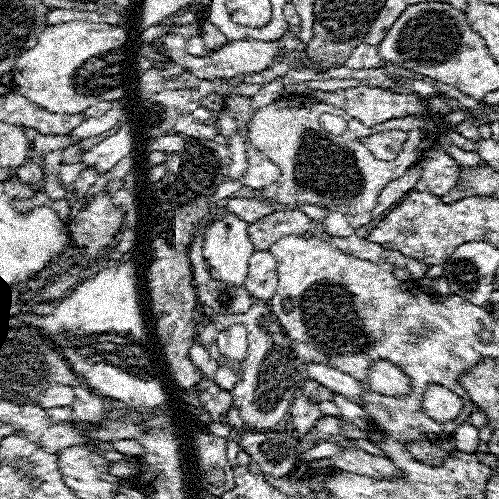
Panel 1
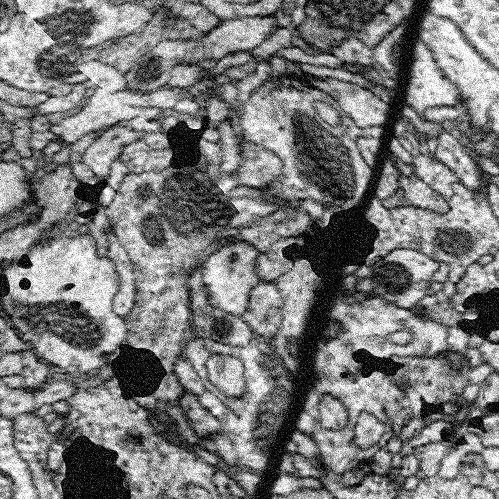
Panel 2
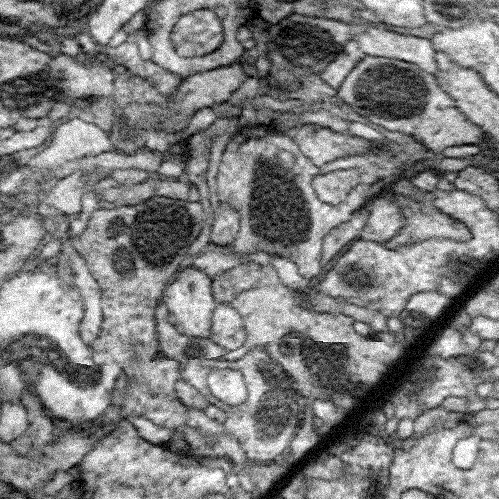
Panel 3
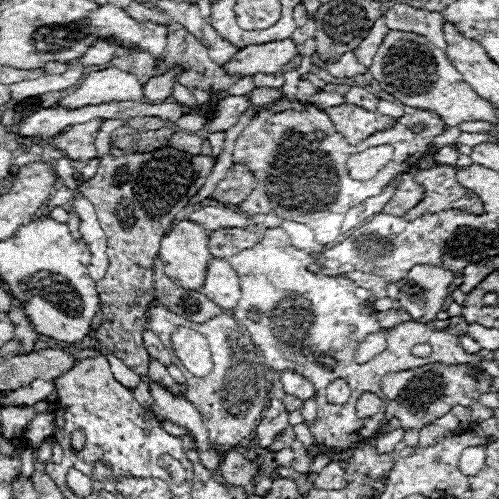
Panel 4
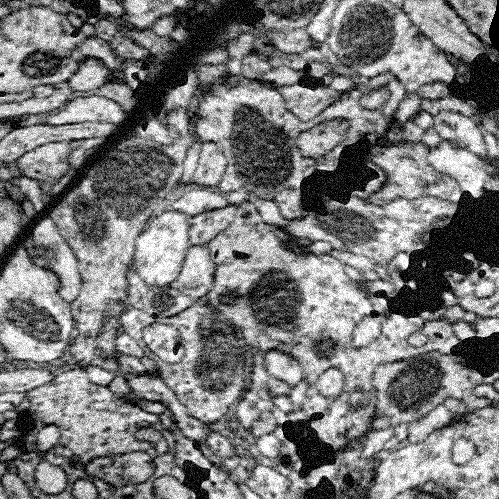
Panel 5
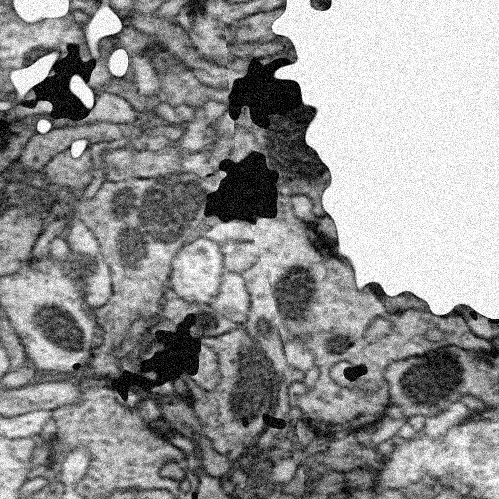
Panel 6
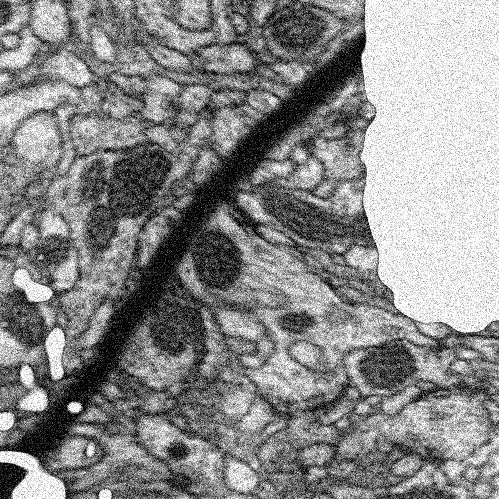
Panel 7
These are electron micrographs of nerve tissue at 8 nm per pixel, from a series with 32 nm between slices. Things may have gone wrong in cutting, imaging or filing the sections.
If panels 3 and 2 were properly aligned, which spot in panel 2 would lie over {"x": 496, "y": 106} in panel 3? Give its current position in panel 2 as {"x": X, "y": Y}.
{"x": 478, "y": 62}

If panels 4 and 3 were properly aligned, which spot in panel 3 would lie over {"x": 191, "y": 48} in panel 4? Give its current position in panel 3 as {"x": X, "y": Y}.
{"x": 139, "y": 89}

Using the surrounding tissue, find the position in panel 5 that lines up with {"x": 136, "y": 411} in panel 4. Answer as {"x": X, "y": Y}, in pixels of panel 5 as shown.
{"x": 111, "y": 401}

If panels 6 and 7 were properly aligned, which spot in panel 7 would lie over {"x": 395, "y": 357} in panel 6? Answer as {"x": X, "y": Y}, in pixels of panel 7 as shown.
{"x": 354, "y": 344}

